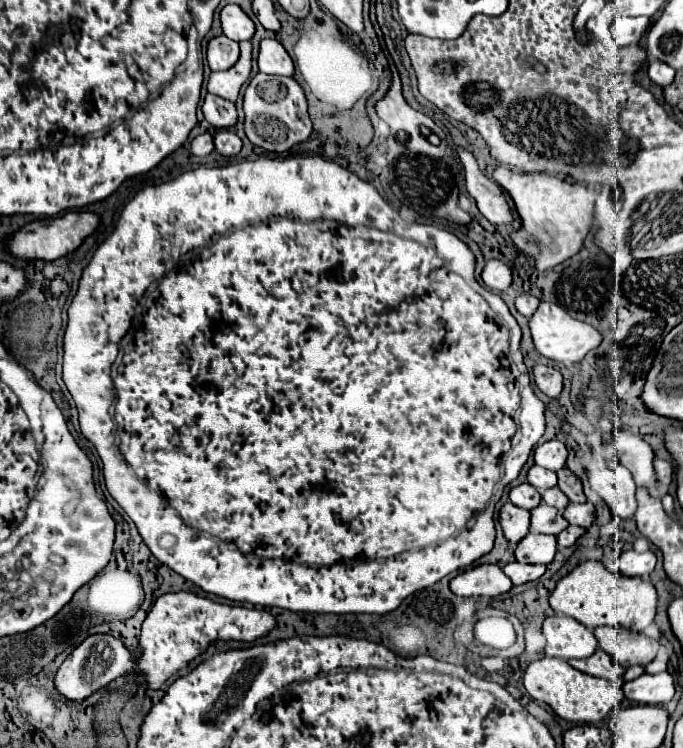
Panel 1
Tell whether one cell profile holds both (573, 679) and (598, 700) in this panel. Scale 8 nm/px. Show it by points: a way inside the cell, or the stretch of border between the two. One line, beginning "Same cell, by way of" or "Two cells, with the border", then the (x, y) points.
Same cell, by way of (582, 696)

